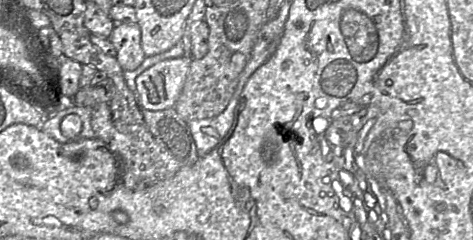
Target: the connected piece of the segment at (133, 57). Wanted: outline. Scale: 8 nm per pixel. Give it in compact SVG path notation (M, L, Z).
M115 23L108 39L116 51L116 59L123 71L132 71L146 58L141 46L141 29L138 23Z

